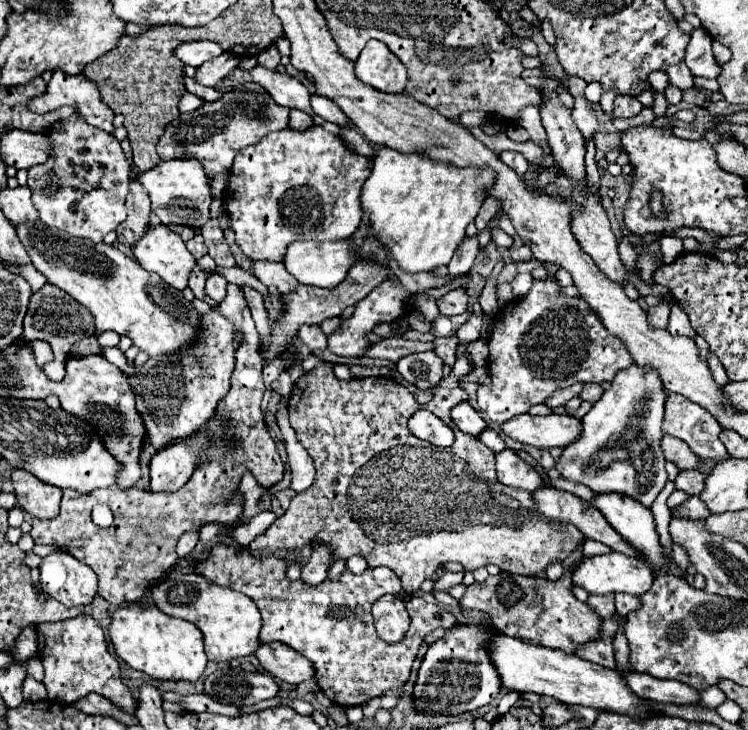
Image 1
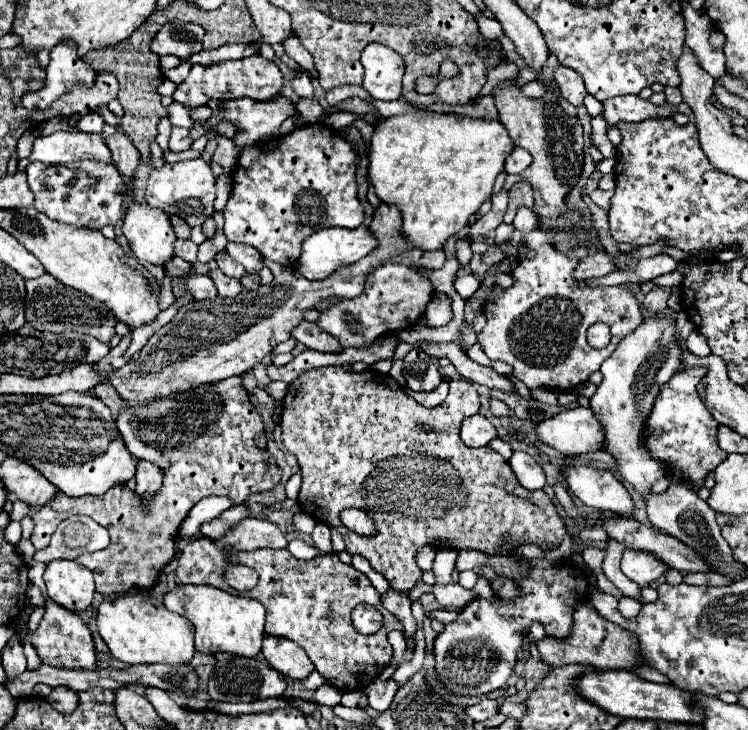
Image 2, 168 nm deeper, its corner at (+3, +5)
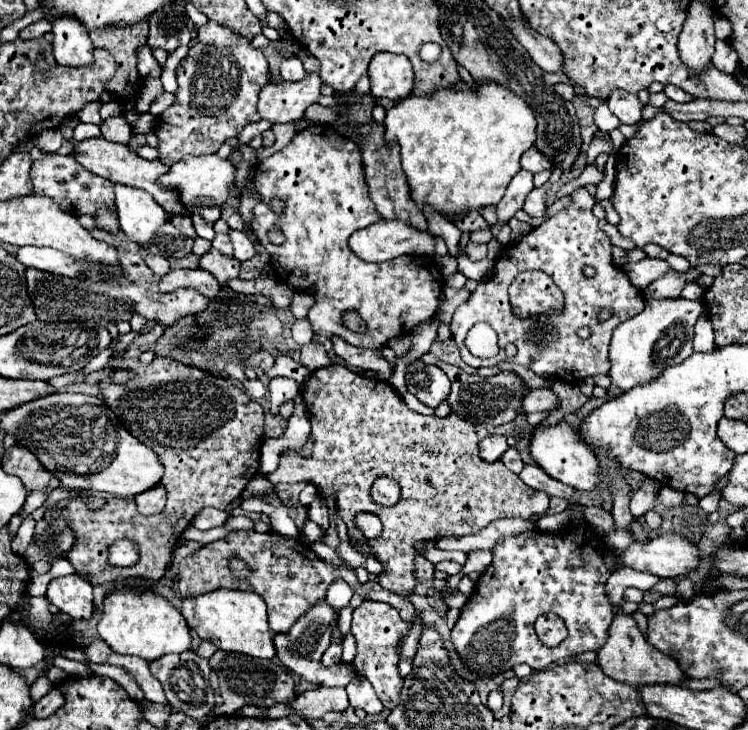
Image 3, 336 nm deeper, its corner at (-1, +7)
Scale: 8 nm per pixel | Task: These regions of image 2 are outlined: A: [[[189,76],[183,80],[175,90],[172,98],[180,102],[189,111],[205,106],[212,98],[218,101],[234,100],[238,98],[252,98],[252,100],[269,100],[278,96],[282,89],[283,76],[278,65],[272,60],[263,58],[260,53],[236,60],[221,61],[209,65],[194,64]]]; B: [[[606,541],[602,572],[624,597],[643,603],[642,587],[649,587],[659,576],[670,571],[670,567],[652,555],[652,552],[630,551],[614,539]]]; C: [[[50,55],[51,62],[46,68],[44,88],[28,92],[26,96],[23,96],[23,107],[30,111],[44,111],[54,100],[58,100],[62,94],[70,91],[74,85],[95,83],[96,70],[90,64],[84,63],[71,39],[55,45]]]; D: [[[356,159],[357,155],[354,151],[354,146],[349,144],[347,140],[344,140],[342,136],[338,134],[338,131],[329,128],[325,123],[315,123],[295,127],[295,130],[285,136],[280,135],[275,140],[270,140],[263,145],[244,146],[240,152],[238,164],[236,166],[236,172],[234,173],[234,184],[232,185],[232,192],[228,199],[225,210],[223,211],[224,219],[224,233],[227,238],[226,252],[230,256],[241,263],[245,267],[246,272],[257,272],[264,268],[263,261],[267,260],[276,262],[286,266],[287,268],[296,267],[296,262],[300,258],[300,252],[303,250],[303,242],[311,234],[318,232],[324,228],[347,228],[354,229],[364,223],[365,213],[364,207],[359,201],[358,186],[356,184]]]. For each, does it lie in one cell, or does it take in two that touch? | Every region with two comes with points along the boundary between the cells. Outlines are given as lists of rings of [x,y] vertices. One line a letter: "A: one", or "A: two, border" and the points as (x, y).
A: one
B: two, border (625, 548), (619, 561), (620, 569), (641, 587)
C: one
D: two, border (228, 241), (249, 243), (262, 255), (263, 259)

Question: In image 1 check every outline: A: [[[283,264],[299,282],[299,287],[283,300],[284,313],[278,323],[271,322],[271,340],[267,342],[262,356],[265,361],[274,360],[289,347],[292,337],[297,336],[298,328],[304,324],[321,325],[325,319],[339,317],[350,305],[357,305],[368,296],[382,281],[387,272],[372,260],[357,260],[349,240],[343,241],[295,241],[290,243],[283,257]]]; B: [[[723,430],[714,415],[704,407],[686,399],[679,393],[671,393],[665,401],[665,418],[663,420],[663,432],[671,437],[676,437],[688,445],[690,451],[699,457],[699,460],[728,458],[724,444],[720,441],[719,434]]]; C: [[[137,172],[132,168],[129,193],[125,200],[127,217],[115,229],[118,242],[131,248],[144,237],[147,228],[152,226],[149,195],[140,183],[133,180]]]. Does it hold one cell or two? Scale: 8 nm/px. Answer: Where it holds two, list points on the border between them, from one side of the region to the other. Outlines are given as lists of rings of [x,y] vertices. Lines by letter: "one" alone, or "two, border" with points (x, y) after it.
A: two, border (357, 261), (347, 271), (343, 279), (333, 287), (299, 284)
B: one
C: one

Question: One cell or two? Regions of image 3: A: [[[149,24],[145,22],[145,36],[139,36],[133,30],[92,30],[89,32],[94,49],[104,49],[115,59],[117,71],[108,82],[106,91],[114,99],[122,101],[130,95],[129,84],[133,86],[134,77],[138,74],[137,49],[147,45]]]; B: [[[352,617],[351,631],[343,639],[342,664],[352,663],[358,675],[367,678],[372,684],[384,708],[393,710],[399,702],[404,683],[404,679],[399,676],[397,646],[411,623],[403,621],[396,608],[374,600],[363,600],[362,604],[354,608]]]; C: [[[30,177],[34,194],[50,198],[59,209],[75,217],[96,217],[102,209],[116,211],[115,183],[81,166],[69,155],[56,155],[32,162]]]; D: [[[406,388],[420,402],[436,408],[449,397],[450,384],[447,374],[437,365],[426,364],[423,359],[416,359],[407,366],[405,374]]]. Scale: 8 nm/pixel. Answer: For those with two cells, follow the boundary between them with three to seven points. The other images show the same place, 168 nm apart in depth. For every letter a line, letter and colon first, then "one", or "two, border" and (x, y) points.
A: one
B: two, border (350, 631), (356, 641), (356, 654), (352, 662)
C: one
D: one

